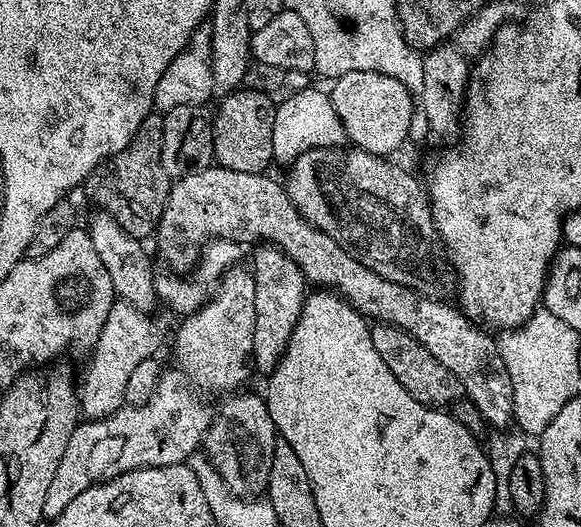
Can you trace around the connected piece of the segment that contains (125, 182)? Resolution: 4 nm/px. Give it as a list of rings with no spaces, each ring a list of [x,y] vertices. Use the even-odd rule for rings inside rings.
[[[153,111],[141,123],[137,135],[121,151],[100,163],[85,182],[87,197],[96,210],[108,213],[129,235],[147,239],[155,232],[167,193],[173,184],[165,167],[161,167],[161,139],[163,138],[163,113]]]

